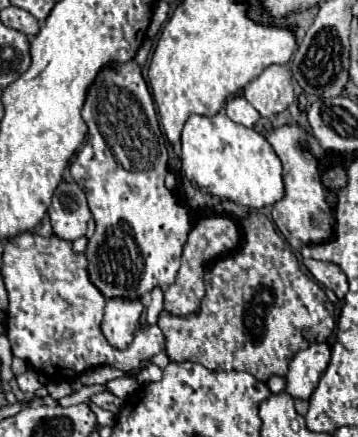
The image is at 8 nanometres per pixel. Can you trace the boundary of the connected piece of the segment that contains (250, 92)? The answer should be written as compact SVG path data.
M269 66L243 88L243 96L259 110L261 116L269 118L283 112L293 104L293 80L287 66Z

